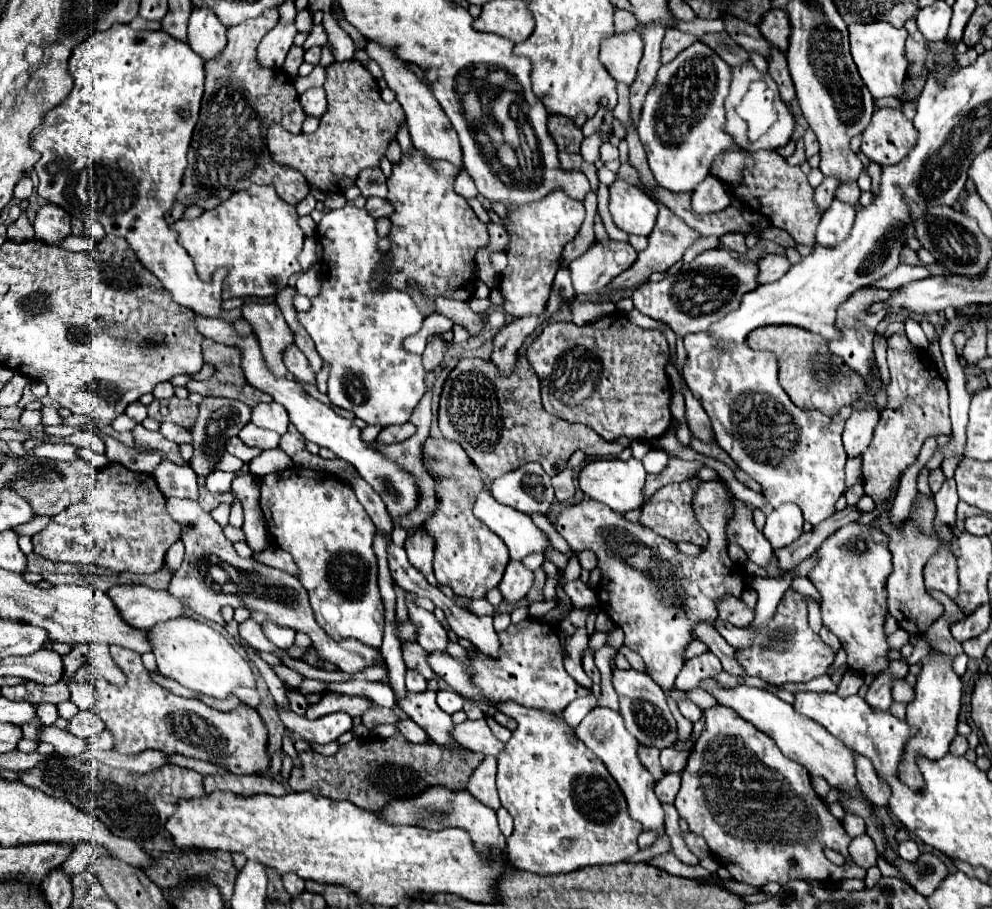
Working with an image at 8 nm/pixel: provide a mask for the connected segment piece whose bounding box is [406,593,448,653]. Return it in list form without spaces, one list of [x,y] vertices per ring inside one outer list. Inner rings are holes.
[[[406,593],[406,605],[408,605],[408,615],[420,623],[420,631],[418,631],[418,643],[428,651],[428,653],[446,653],[446,645],[448,645],[448,635],[442,629],[442,625],[436,621],[434,613],[424,611],[420,607],[416,607],[414,603],[410,603],[410,593]]]

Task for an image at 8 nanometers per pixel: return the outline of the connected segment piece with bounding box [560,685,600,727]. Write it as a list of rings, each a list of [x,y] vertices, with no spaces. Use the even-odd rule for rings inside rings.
[[[594,685],[592,687],[592,697],[582,697],[572,701],[564,711],[562,711],[562,719],[566,719],[566,723],[570,723],[570,727],[578,727],[578,723],[584,719],[584,715],[592,709],[592,705],[598,701],[600,697],[600,687]]]

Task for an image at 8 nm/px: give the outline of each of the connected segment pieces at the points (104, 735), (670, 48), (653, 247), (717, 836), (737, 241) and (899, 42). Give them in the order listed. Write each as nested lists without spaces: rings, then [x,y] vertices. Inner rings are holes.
[[[102,731],[102,733],[94,735],[94,737],[90,739],[90,747],[94,747],[94,749],[112,749],[112,747],[114,747],[112,735],[110,735],[108,731]]]
[[[678,29],[666,31],[664,41],[662,41],[662,63],[670,63],[678,53],[682,53],[684,49],[688,49],[694,41],[696,41],[694,35],[682,33]]]
[[[654,199],[654,203],[658,205],[658,221],[656,221],[656,227],[654,227],[652,235],[648,237],[648,249],[642,251],[642,253],[638,253],[638,259],[636,259],[636,263],[634,263],[630,269],[622,271],[618,277],[614,277],[614,279],[610,281],[608,287],[612,289],[612,291],[621,288],[632,288],[642,284],[644,281],[648,281],[648,278],[652,273],[656,273],[656,271],[662,271],[662,273],[668,271],[676,261],[682,259],[682,253],[700,237],[700,235],[694,233],[692,227],[688,227],[678,215],[674,215],[670,209],[666,209],[664,203],[660,203],[658,199]]]
[[[716,705],[716,707],[706,709],[704,713],[706,713],[706,727],[704,727],[702,735],[698,737],[698,741],[696,741],[696,745],[694,745],[694,751],[692,751],[688,763],[686,763],[686,769],[682,771],[682,789],[678,791],[674,805],[676,805],[678,813],[680,813],[680,817],[690,825],[690,831],[706,839],[712,857],[714,857],[718,863],[722,863],[722,865],[728,869],[728,873],[730,873],[736,881],[748,883],[748,885],[752,885],[752,887],[762,887],[762,885],[766,885],[768,881],[776,881],[776,883],[782,885],[782,883],[788,883],[788,881],[792,881],[792,879],[814,879],[814,881],[826,881],[826,883],[830,883],[830,881],[842,881],[842,879],[864,879],[864,877],[866,877],[866,869],[862,869],[862,867],[850,863],[850,859],[848,859],[848,857],[850,857],[850,855],[848,855],[850,837],[846,835],[842,823],[830,813],[830,809],[828,809],[828,807],[822,803],[822,799],[814,793],[808,771],[806,771],[802,765],[798,765],[798,763],[794,763],[792,759],[788,759],[786,755],[782,755],[782,751],[776,747],[776,743],[774,743],[766,733],[758,731],[750,721],[740,719],[740,715],[738,715],[734,709],[724,707],[724,705]],[[824,847],[830,847],[830,849],[838,851],[840,855],[844,855],[844,859],[846,859],[846,861],[844,861],[844,867],[838,867],[838,865],[834,865],[832,861],[828,861],[826,855],[824,855]]]
[[[730,233],[730,235],[722,235],[722,237],[720,237],[720,241],[722,241],[726,247],[730,247],[732,251],[736,251],[736,253],[740,253],[740,255],[744,255],[744,253],[748,251],[744,239],[746,239],[746,237],[740,235],[740,233]]]
[[[878,21],[872,25],[850,25],[850,53],[858,67],[862,81],[874,99],[878,97],[896,97],[902,101],[902,113],[912,119],[916,115],[916,107],[910,101],[904,101],[904,79],[908,69],[908,59],[904,53],[904,41],[908,37],[906,29],[896,29],[886,21]]]

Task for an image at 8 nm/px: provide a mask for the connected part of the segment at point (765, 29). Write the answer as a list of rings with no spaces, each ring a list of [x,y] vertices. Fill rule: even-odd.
[[[772,9],[760,23],[760,33],[772,45],[778,45],[780,51],[788,49],[790,39],[790,19],[784,9]]]

